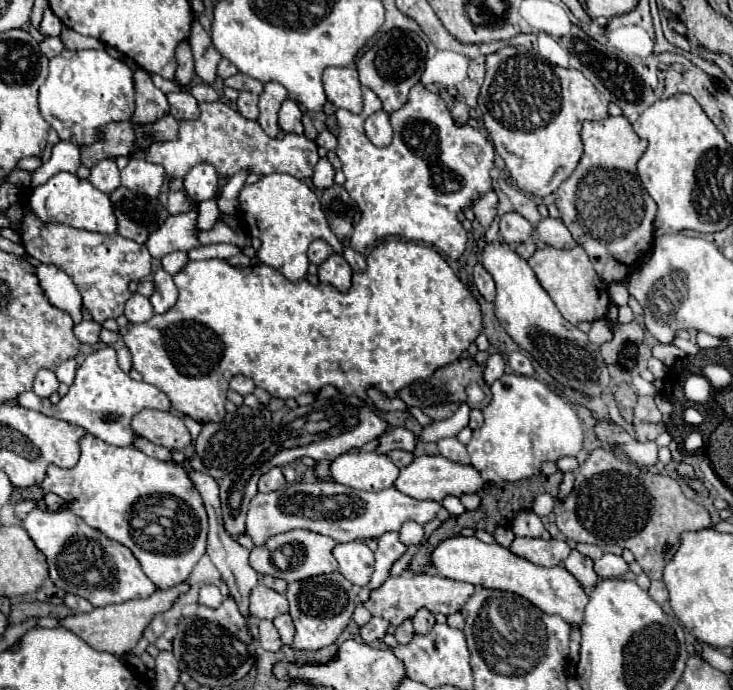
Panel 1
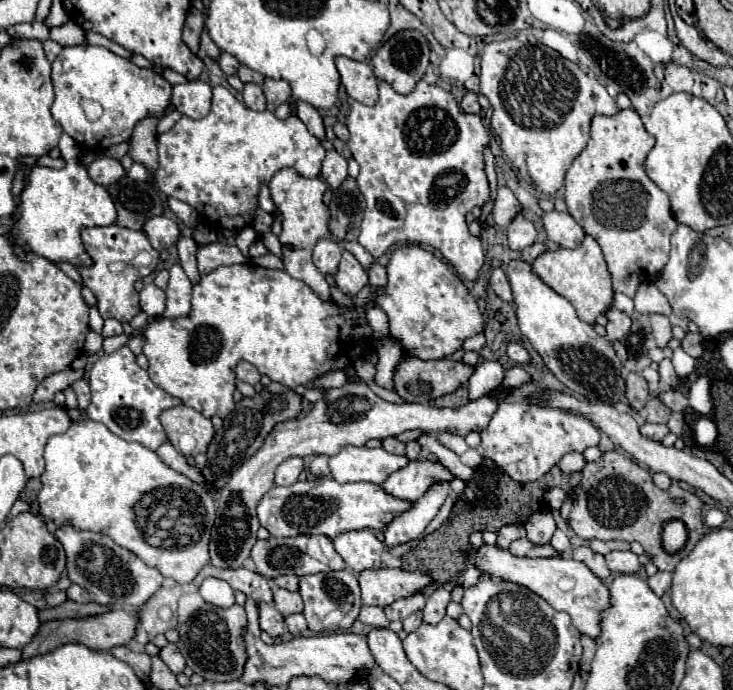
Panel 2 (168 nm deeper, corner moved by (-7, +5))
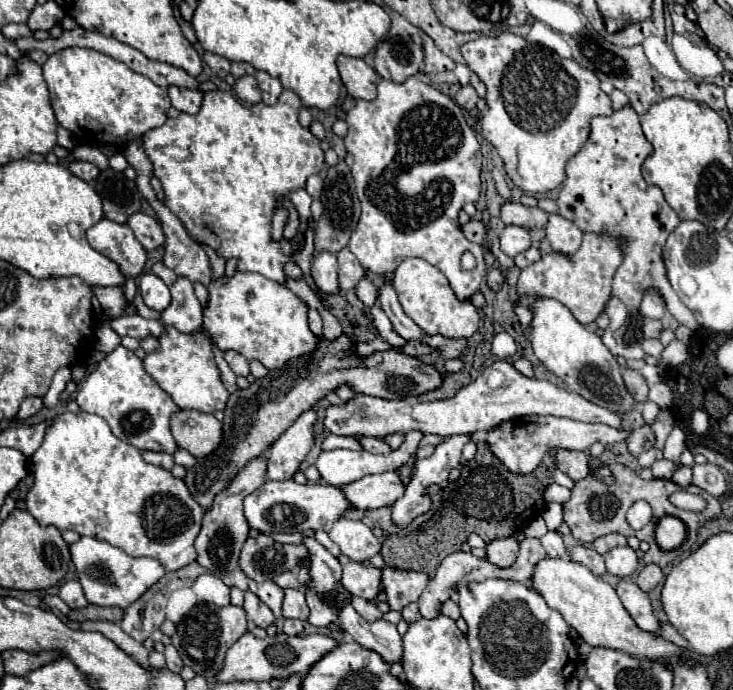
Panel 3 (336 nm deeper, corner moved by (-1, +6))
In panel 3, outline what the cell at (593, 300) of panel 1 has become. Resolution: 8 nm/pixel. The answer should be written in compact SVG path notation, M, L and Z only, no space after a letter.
M584 233L582 247L572 257L550 253L522 269L516 291L518 297L556 299L566 305L582 325L588 325L604 311L612 293L612 277L622 261L622 245L616 237L608 233Z

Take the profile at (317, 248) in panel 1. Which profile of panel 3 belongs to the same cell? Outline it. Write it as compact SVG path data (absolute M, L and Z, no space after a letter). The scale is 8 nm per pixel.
M328 251L314 255L312 277L314 277L318 289L324 295L338 293L340 285L338 285L338 261L336 261L336 255L328 253Z

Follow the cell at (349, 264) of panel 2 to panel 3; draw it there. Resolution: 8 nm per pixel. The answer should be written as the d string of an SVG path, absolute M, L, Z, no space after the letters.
M348 247L338 253L338 263L340 263L340 271L338 271L340 289L354 289L358 281L364 277L362 265L354 257L354 253L350 253Z

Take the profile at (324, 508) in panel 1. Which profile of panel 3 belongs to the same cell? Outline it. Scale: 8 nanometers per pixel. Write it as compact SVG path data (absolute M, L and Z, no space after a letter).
M294 479L288 481L266 481L254 493L244 497L244 517L248 525L264 535L272 533L302 533L306 529L330 531L332 523L350 509L350 503L338 487L306 483L300 485Z

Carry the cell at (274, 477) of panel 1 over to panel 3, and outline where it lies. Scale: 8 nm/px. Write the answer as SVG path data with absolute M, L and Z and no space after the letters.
M316 409L304 411L268 449L268 479L292 479L314 445Z

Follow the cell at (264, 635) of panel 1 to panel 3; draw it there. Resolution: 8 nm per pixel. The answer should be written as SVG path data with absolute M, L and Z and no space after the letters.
M252 591L244 593L244 611L246 611L248 619L258 627L268 627L274 623L272 611Z

